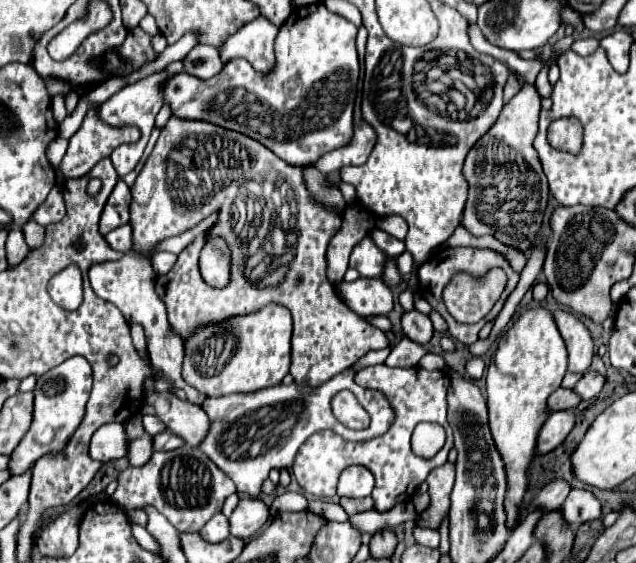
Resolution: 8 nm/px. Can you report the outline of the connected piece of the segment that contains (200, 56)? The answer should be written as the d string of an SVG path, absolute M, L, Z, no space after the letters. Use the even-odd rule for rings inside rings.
M197 45L189 51L185 57L185 71L189 75L195 75L199 79L209 79L221 71L223 63L219 59L219 53L215 47L209 45Z

